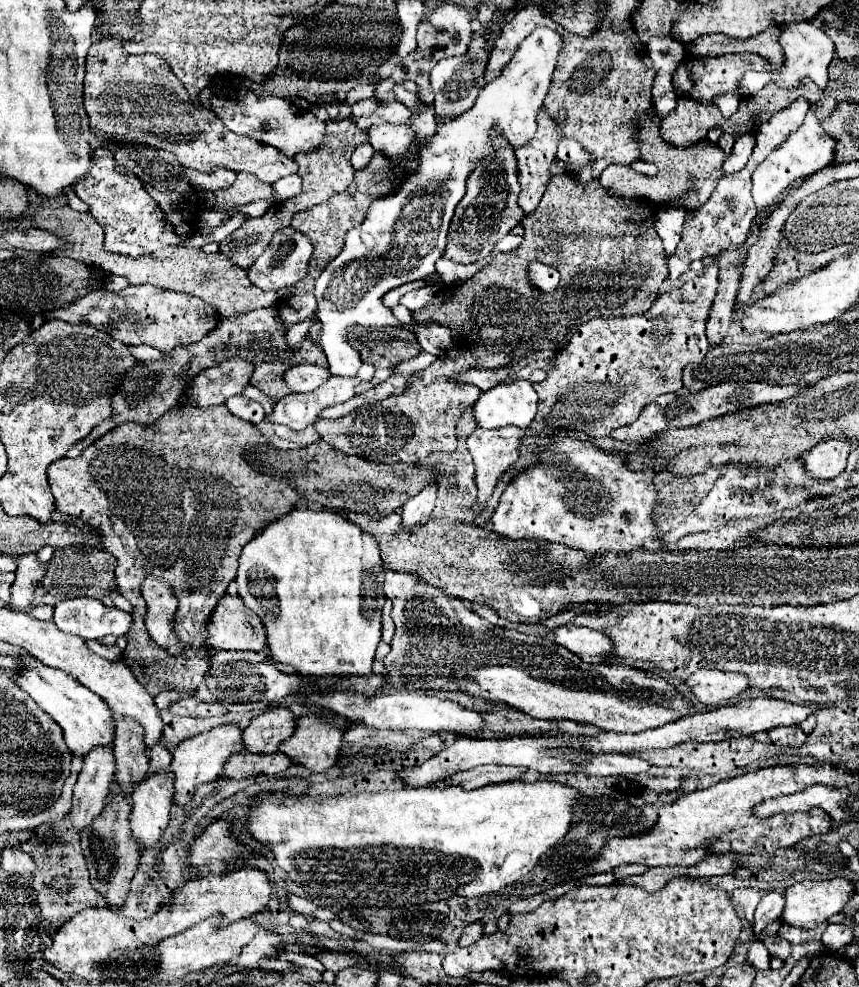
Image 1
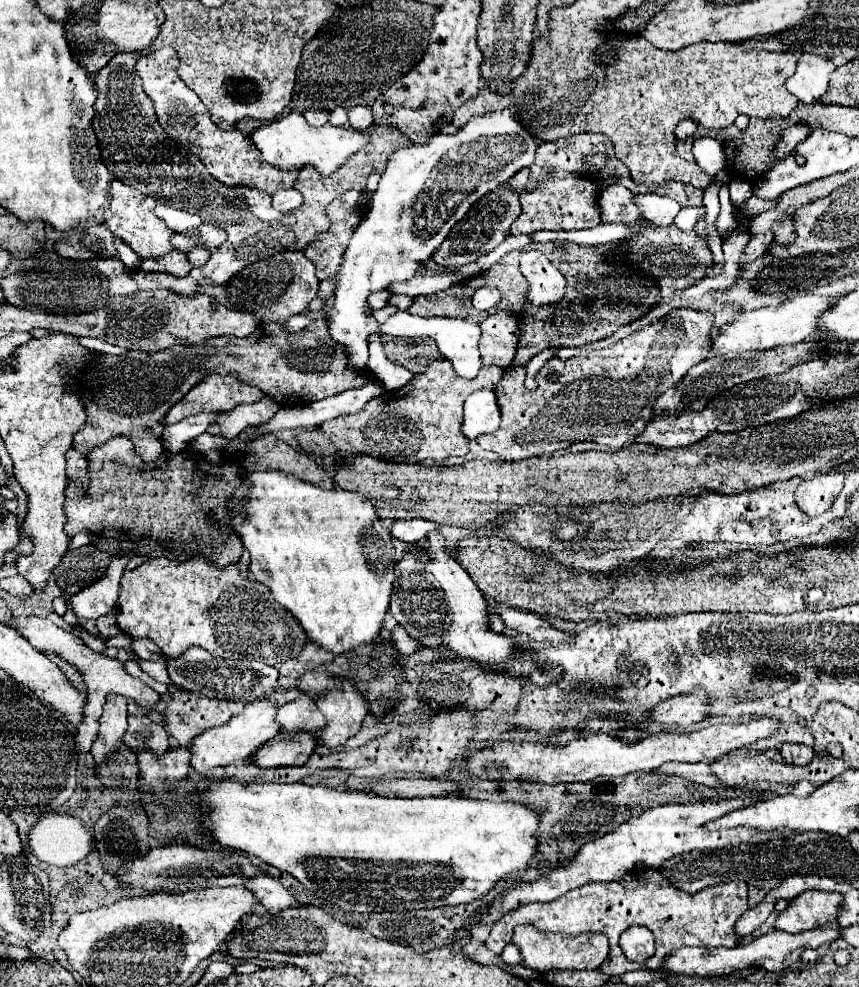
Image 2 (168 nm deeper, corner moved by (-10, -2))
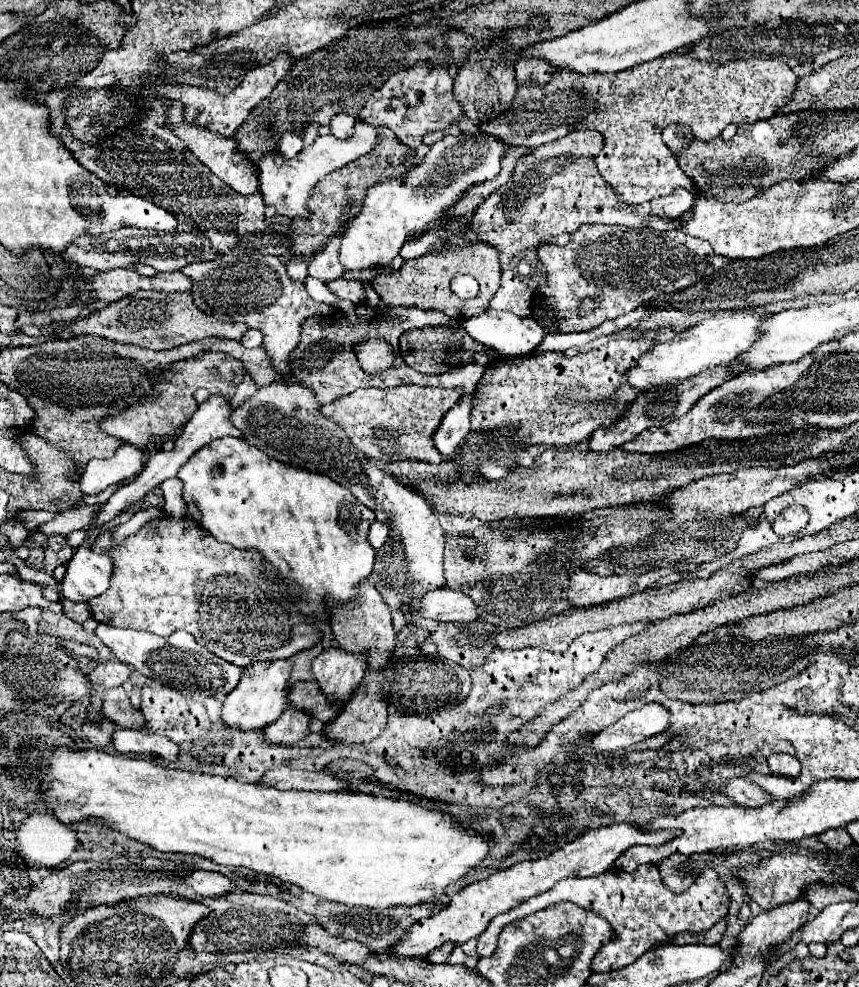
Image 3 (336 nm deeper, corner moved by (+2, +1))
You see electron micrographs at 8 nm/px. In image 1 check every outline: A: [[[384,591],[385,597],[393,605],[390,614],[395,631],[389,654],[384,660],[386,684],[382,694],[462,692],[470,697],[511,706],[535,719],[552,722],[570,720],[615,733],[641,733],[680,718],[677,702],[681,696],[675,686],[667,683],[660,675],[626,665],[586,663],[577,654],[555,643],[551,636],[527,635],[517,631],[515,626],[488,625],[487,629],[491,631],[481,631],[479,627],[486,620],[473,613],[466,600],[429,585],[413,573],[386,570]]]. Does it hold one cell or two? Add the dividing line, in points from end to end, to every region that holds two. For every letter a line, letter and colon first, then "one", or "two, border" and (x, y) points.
A: one

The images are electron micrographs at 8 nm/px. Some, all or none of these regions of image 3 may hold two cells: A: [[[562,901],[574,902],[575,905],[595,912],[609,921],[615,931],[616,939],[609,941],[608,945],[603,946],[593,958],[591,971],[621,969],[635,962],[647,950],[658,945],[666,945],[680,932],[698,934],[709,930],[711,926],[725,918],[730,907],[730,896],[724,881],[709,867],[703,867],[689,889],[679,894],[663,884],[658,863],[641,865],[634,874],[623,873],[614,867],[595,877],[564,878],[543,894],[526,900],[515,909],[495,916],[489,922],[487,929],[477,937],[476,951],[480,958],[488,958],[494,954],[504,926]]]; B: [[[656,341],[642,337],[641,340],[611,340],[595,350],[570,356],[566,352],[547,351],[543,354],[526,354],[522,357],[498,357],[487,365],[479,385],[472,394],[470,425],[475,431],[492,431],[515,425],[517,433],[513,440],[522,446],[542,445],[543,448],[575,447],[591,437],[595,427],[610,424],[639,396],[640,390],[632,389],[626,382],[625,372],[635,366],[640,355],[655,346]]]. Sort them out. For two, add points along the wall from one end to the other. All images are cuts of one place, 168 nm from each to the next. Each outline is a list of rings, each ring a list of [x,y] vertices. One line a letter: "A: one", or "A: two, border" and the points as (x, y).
A: one
B: one

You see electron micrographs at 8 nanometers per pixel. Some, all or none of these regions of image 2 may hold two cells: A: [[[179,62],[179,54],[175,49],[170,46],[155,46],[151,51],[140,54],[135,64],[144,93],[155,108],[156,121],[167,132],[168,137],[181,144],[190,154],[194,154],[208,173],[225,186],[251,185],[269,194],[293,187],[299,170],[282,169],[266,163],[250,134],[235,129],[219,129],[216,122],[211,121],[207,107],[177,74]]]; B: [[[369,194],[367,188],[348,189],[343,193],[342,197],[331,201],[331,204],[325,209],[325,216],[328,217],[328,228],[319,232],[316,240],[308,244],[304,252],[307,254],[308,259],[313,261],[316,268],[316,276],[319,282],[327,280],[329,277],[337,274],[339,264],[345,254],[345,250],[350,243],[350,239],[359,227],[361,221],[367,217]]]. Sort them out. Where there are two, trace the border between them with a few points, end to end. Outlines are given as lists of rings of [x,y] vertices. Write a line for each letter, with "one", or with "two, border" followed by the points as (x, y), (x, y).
A: one
B: one

